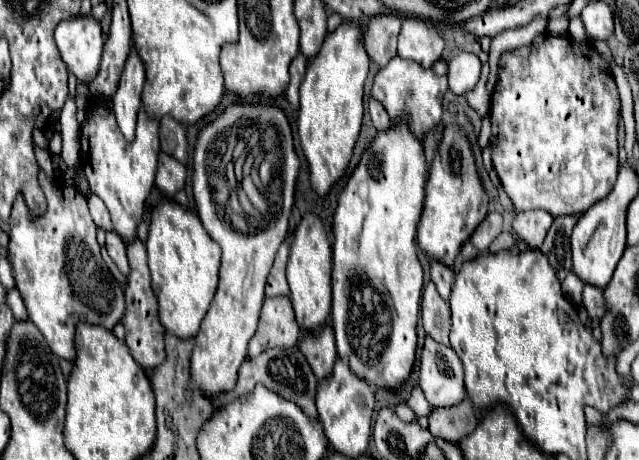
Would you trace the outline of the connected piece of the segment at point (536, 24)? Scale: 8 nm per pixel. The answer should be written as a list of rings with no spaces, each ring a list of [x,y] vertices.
[[[539,16],[521,28],[509,28],[509,30],[503,30],[499,36],[493,36],[491,48],[489,48],[489,76],[493,74],[497,78],[499,56],[505,50],[513,50],[513,48],[531,44],[533,38],[537,38],[545,28],[547,28],[547,20],[545,20],[545,16]]]

